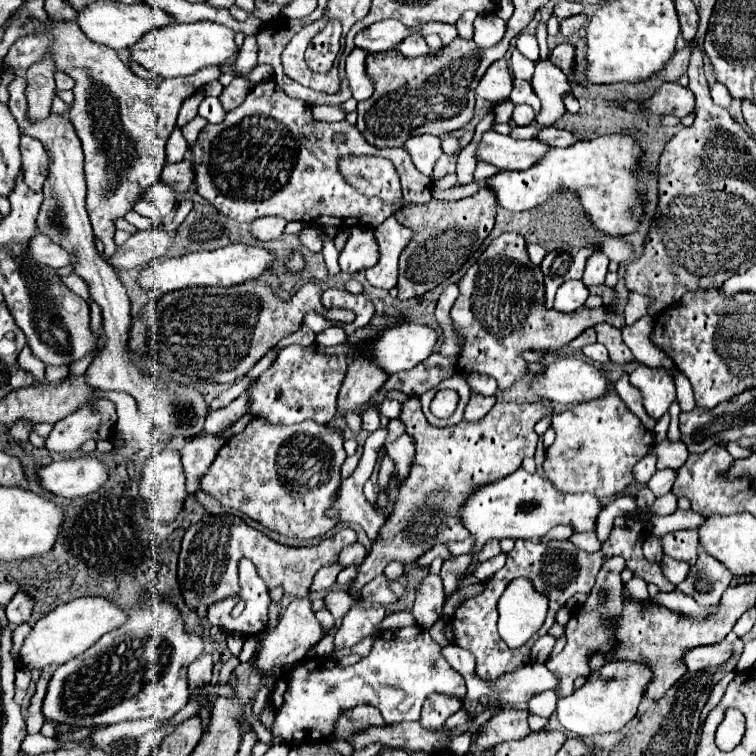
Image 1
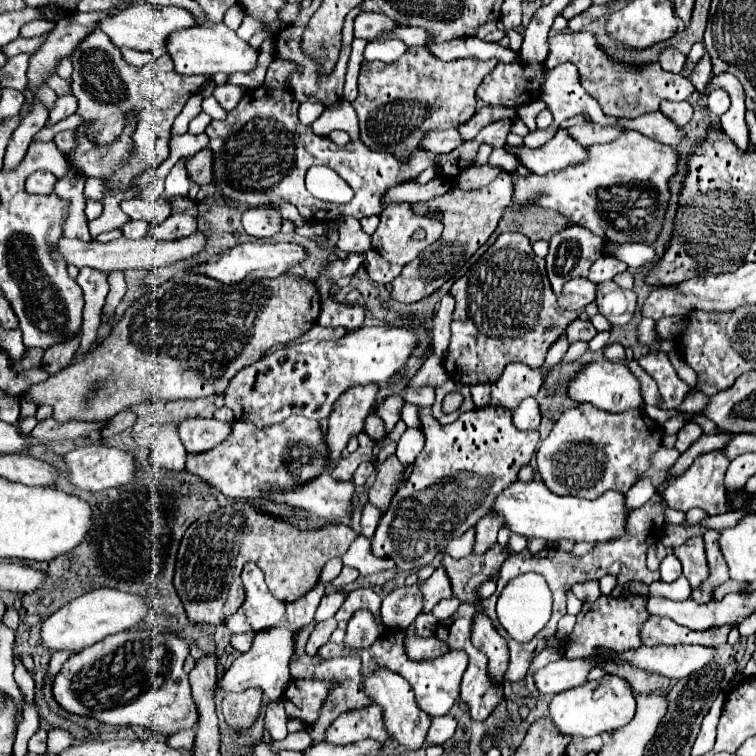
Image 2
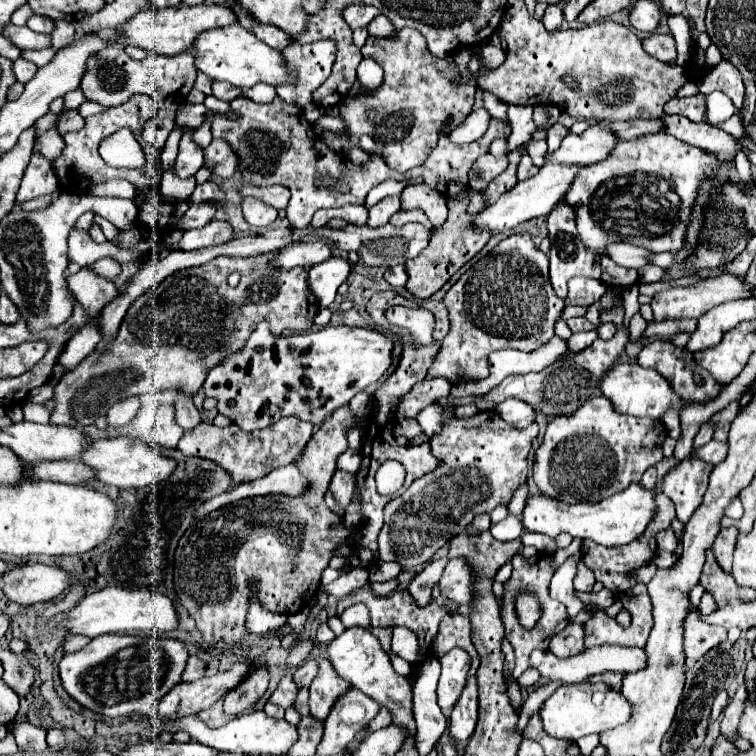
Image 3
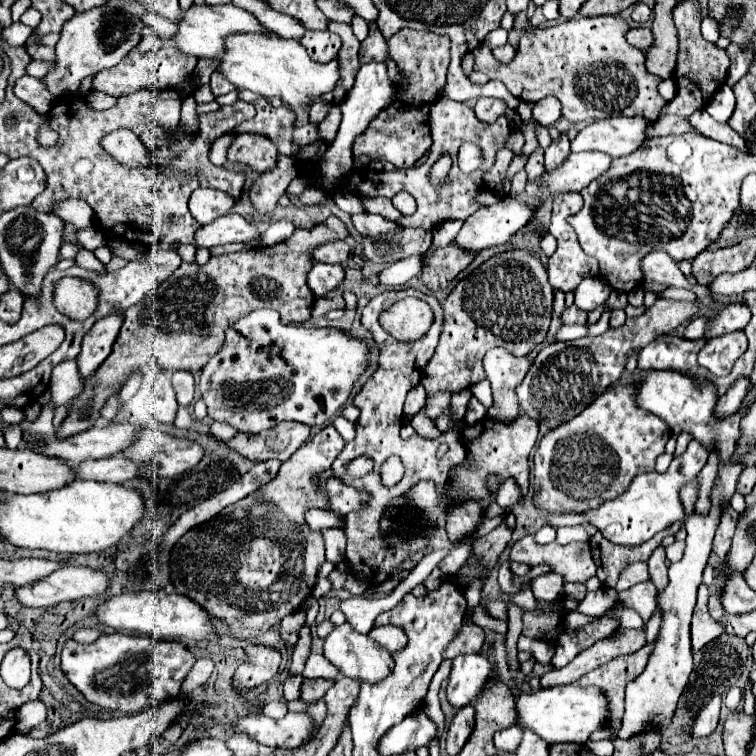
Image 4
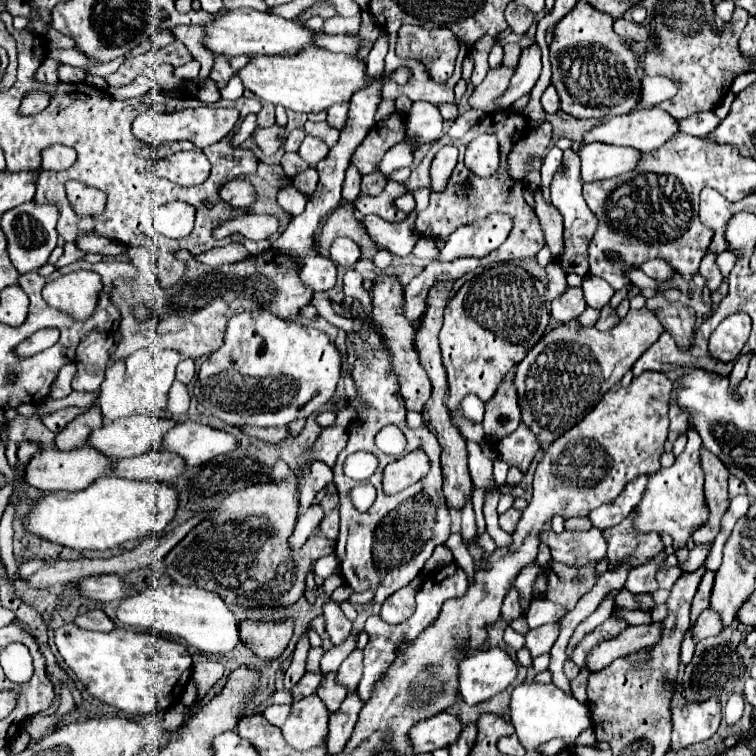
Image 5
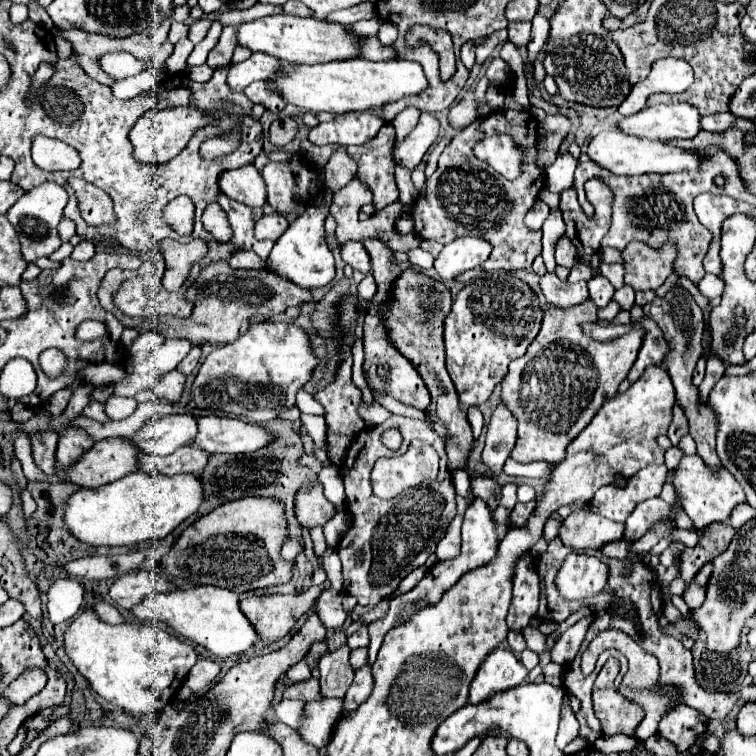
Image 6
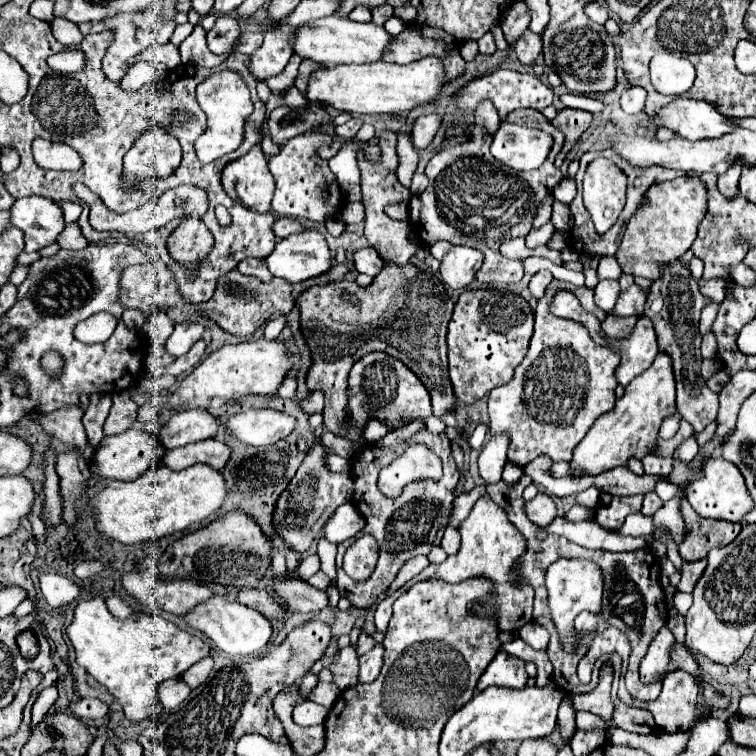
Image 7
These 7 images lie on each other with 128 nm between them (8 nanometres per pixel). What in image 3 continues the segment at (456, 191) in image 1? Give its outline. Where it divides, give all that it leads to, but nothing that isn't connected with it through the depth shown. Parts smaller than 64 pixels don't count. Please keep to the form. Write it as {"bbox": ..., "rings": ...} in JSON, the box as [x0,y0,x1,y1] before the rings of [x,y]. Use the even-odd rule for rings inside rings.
{"bbox":[470,152,508,190],"rings":[[[490,152],[480,156],[470,172],[470,188],[472,190],[484,190],[490,180],[494,180],[498,174],[502,174],[508,166],[508,158],[502,156],[502,158],[496,158],[492,156]]]}

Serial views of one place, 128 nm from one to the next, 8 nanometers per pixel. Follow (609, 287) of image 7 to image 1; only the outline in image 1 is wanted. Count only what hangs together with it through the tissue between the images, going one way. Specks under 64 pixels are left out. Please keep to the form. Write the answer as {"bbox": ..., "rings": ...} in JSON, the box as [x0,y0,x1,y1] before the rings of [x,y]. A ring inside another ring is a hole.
{"bbox":[554,280,590,312],"rings":[[[568,280],[556,292],[554,308],[558,312],[574,312],[580,306],[584,306],[584,302],[586,302],[588,296],[590,296],[588,286],[582,280]]]}

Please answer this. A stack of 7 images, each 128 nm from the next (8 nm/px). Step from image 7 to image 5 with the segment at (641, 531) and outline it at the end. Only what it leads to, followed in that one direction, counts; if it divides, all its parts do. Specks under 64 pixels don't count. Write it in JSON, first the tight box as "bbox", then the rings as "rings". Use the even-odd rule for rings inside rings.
{"bbox":[540,528,608,566],"rings":[[[600,528],[590,530],[562,530],[556,534],[554,530],[542,530],[540,540],[550,546],[552,560],[570,564],[570,566],[584,566],[590,560],[602,560],[608,548],[604,534]]]}

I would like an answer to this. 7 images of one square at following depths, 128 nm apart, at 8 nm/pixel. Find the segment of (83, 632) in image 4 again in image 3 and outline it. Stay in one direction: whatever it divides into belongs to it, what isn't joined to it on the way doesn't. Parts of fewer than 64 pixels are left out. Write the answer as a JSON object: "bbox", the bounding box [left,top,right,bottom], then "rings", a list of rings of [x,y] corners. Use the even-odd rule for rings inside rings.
{"bbox":[64,636,90,652],"rings":[[[70,636],[70,638],[66,638],[66,642],[64,642],[64,652],[76,652],[76,650],[82,650],[86,644],[90,642],[90,638],[86,638],[86,636]]]}

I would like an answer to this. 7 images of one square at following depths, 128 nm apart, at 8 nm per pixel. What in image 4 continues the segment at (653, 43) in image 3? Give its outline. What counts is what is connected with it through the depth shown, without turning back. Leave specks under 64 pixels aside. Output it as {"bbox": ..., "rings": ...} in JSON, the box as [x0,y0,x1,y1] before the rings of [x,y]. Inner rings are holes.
{"bbox":[626,28,652,50],"rings":[[[630,28],[626,32],[626,40],[640,50],[648,50],[652,44],[652,32],[650,28]]]}

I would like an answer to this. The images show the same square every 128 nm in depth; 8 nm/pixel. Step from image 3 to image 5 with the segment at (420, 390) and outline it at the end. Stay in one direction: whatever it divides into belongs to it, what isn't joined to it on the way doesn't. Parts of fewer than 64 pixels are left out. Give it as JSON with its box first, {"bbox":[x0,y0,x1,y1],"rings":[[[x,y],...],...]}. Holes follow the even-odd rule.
{"bbox":[451,411,485,443],"rings":[[[451,411],[452,422],[460,428],[460,432],[466,438],[467,441],[474,441],[480,443],[485,437],[482,424],[474,424],[465,417],[461,417],[461,411]]]}

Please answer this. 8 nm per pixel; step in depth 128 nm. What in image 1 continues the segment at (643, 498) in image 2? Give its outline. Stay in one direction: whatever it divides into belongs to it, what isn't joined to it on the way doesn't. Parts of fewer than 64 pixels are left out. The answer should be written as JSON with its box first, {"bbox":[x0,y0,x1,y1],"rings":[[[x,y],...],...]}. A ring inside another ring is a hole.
{"bbox":[596,494,638,542],"rings":[[[626,494],[626,496],[616,496],[610,502],[606,502],[606,506],[602,508],[600,516],[598,516],[598,524],[596,524],[596,536],[600,542],[604,542],[612,530],[612,524],[618,516],[636,516],[638,512],[638,502],[634,494]]]}

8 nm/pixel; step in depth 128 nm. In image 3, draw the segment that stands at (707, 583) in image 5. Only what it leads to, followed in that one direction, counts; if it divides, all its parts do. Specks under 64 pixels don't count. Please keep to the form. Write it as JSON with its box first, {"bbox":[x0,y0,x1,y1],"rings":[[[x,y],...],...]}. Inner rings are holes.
{"bbox":[684,608,726,660],"rings":[[[692,608],[684,620],[684,650],[688,660],[700,660],[710,648],[726,640],[726,630],[720,626],[710,626],[700,618],[700,610]]]}

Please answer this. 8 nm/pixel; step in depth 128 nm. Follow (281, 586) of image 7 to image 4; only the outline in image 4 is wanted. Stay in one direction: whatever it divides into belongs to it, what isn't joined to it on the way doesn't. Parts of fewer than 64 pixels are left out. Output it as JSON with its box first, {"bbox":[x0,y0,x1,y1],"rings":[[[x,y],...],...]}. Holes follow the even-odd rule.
{"bbox":[305,509,392,680],"rings":[[[309,509],[305,513],[305,520],[313,531],[344,527],[344,517],[330,510]],[[344,622],[342,626],[334,626],[334,630],[328,634],[326,642],[324,642],[324,656],[340,668],[340,674],[356,678],[356,680],[380,680],[384,676],[388,676],[388,672],[392,670],[392,656],[388,650],[380,648],[376,642],[372,642],[368,636],[358,634],[348,622]]]}

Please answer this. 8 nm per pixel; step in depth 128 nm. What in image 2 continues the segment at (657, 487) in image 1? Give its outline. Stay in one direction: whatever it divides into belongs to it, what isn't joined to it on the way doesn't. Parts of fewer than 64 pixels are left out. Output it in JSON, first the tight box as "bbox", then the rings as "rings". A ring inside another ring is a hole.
{"bbox":[668,434,730,476],"rings":[[[702,434],[686,452],[682,452],[682,456],[676,460],[676,464],[670,468],[668,476],[676,476],[680,472],[684,472],[700,454],[704,452],[712,452],[714,448],[722,448],[724,442],[729,442],[730,437],[727,434]]]}

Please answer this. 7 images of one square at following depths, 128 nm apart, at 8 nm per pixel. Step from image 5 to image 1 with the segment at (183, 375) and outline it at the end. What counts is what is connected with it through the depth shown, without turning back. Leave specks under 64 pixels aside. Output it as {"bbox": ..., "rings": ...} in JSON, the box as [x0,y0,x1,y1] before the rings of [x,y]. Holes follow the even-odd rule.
{"bbox":[182,416,252,492],"rings":[[[242,416],[240,420],[236,420],[234,424],[230,424],[224,432],[218,434],[210,434],[210,432],[200,432],[196,436],[190,436],[182,448],[182,464],[184,464],[184,472],[186,472],[186,490],[188,492],[198,492],[198,478],[208,470],[208,466],[212,464],[212,460],[216,458],[218,450],[238,432],[242,432],[248,424],[248,420],[252,420],[252,416]]]}

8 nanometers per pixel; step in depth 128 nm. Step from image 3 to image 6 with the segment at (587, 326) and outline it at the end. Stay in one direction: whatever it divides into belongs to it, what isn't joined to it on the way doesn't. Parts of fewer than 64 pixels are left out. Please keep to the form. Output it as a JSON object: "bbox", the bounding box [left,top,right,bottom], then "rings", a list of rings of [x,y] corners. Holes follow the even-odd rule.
{"bbox":[540,272,588,306],"rings":[[[554,272],[552,274],[544,274],[540,278],[540,290],[546,298],[546,302],[556,304],[556,306],[572,306],[572,304],[580,304],[588,298],[588,286],[586,282],[562,282]]]}

